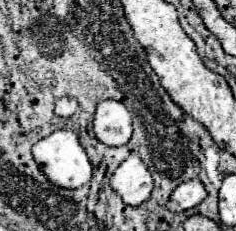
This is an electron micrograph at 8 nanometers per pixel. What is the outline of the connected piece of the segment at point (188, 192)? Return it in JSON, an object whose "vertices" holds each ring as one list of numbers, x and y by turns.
{"vertices":[[191,179,191,181,185,181,181,183,169,197,167,201,167,209,169,211,187,211,187,209,193,209,197,207,203,199,207,197,207,191,203,187,203,183,199,179]]}

